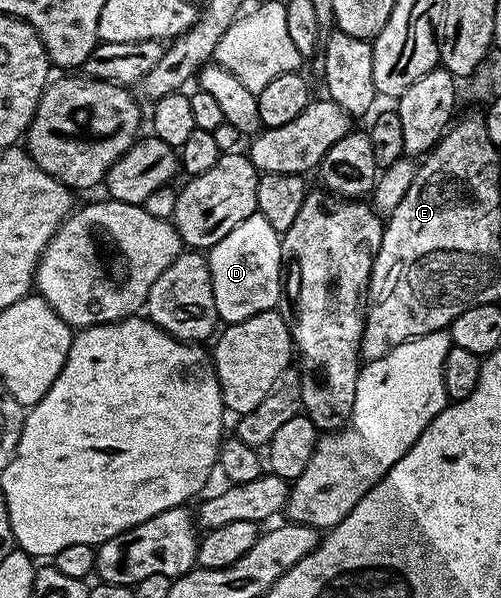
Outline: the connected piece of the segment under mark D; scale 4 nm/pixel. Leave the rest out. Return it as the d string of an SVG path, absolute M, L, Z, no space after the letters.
M253 212L250 218L246 218L242 222L238 222L238 226L234 226L234 230L230 230L230 234L226 234L226 238L222 238L222 242L218 242L210 249L207 249L208 265L210 266L210 282L214 286L214 306L216 307L216 315L225 325L237 324L246 318L254 318L254 314L262 314L263 312L273 311L277 307L276 303L280 300L280 288L282 292L282 276L280 280L280 263L285 263L286 254L280 249L281 233L274 230L274 226L270 226L270 222L266 222L266 218L262 218L260 212Z

